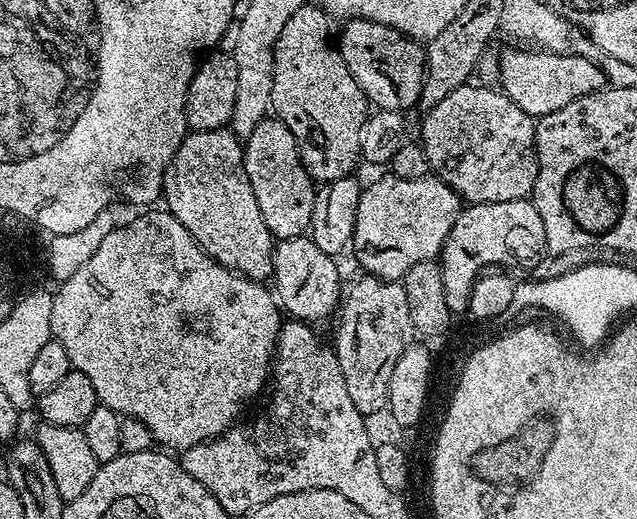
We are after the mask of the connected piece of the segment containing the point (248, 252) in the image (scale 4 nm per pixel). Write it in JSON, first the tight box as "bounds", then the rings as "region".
{"bounds":[162,127,276,279],"region":[[[219,127],[185,135],[164,172],[162,199],[168,202],[166,210],[214,261],[246,279],[273,278],[276,243],[262,221],[262,209],[250,189],[250,177],[246,177],[244,149],[233,131]]]}

